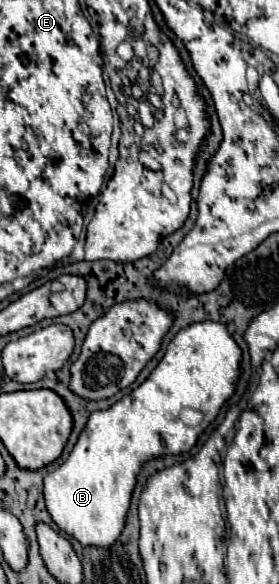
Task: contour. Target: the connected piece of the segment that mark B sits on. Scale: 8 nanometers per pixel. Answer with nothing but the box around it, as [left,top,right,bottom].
[44,321,242,547]

